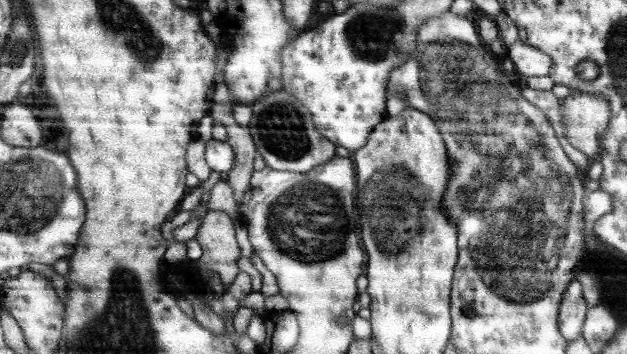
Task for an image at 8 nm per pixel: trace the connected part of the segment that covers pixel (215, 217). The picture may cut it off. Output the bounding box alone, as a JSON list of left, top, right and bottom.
[195,209,242,289]

